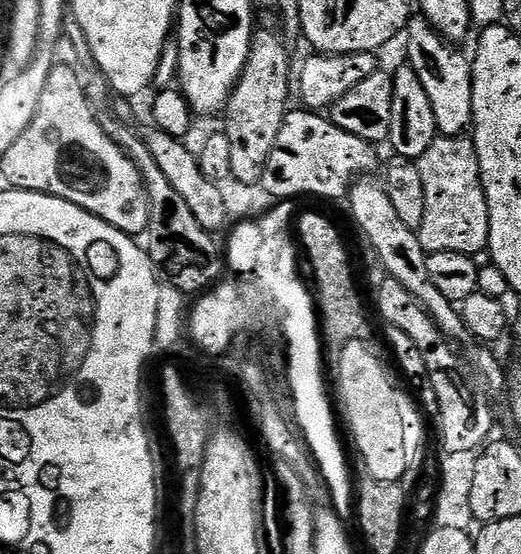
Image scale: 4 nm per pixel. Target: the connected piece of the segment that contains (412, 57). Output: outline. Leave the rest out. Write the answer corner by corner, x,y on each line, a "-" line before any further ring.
413,17
406,28
408,37
407,62
418,73
418,81
422,81
422,89
426,89
426,97
430,97
430,105
434,109
436,130
441,136
463,136
472,127
472,64
469,56
459,51
460,47
448,42
423,17

